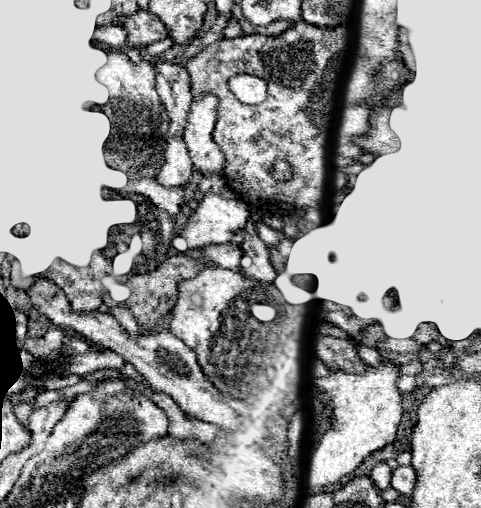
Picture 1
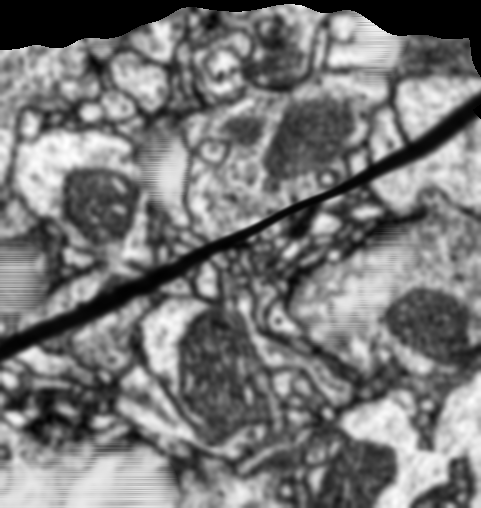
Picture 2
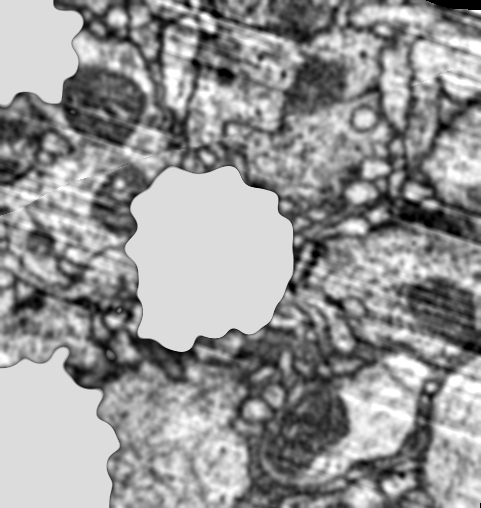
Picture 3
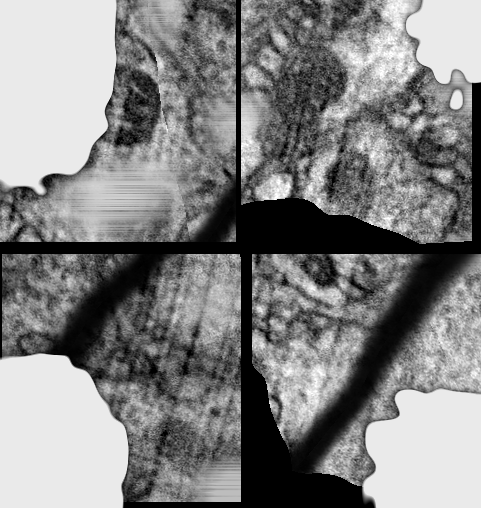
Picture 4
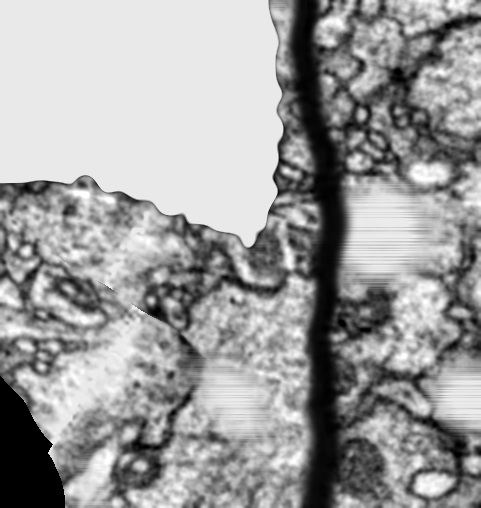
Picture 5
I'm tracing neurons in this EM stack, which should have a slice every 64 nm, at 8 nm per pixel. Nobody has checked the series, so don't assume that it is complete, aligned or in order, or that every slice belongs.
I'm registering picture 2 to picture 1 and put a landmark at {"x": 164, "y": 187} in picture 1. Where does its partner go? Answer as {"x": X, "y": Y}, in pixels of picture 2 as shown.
{"x": 146, "y": 261}

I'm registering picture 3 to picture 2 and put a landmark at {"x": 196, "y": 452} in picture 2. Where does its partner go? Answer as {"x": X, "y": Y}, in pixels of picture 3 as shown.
{"x": 153, "y": 376}

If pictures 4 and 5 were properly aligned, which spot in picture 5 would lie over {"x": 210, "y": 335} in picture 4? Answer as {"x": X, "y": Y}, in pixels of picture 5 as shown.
{"x": 457, "y": 118}

